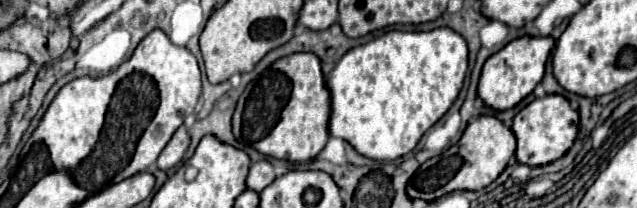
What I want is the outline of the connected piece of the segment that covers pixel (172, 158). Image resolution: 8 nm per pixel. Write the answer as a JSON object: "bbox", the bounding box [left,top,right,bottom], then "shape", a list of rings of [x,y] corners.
{"bbox":[156,127,190,171],"shape":[[[180,127],[180,129],[172,135],[172,139],[170,139],[170,143],[164,147],[164,151],[160,153],[160,157],[158,157],[158,161],[156,161],[156,167],[158,167],[160,171],[168,171],[168,169],[176,167],[176,165],[182,161],[184,153],[186,153],[186,149],[188,149],[188,143],[190,143],[190,137],[188,137],[186,129]]]}

